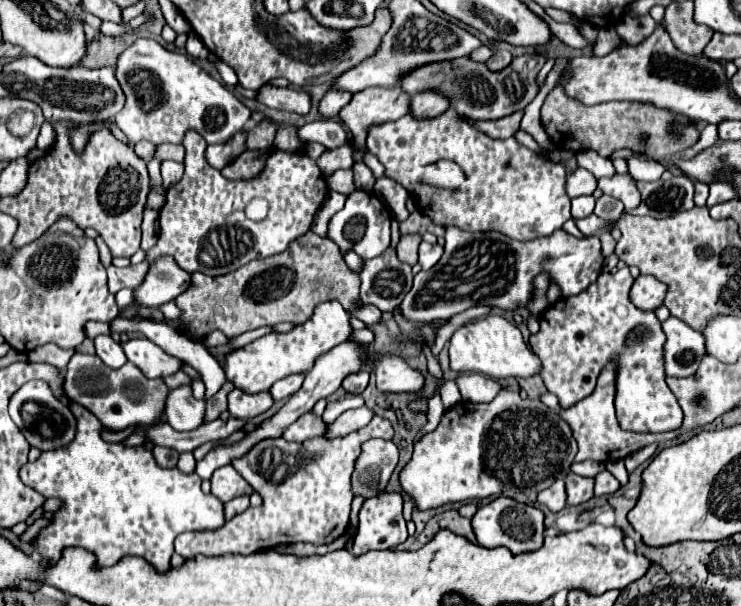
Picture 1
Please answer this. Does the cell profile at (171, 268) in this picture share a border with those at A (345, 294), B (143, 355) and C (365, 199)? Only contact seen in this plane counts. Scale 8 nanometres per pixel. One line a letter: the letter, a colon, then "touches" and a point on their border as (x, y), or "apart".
A: touches (185, 288)
B: apart
C: apart

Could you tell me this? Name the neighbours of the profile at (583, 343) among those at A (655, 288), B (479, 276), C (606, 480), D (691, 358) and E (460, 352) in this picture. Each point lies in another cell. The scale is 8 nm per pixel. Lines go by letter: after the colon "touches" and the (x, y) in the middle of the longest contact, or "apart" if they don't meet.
A: touches (634, 303)
B: touches (583, 288)
C: apart
D: touches (663, 349)
E: touches (537, 357)

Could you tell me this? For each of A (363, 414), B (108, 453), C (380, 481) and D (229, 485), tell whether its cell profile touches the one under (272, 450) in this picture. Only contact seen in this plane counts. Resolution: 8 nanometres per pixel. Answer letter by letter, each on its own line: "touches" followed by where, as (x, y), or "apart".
A: touches (348, 433)
B: touches (195, 530)
C: touches (357, 458)
D: touches (243, 477)

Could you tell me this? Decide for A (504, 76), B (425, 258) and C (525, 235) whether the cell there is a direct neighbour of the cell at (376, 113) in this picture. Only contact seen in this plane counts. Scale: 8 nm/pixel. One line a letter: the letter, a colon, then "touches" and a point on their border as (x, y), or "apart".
A: touches (404, 91)
B: apart
C: touches (379, 124)

